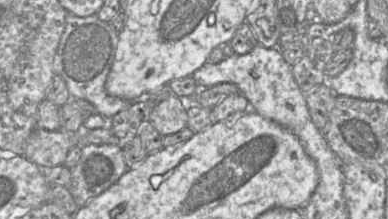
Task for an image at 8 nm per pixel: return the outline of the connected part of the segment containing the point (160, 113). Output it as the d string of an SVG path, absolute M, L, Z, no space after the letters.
M172 95L155 104L151 111L150 121L162 136L177 133L187 127L188 114L183 100Z

